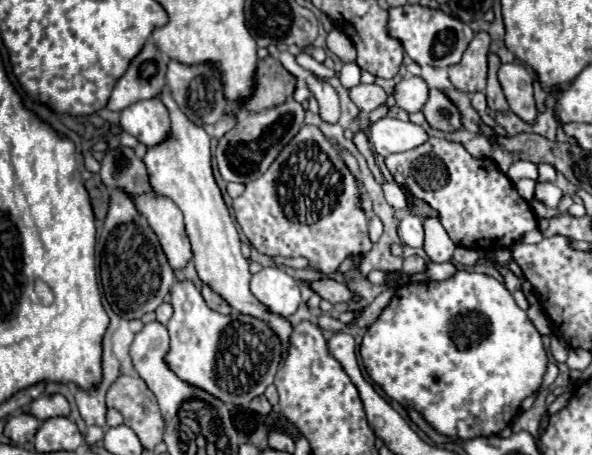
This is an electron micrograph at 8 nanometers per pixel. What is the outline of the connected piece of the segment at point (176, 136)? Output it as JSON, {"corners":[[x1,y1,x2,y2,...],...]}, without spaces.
{"corners":[[168,87,160,93,162,103,166,105,170,113,170,135,148,149,144,155,144,163,148,167,150,183,160,193,170,197,178,209,184,213,186,233,192,243,194,253,194,265,198,271,198,277,210,285,218,295,222,295,224,301,230,303,232,309,244,313,244,315,256,315,258,319,268,319,272,327,276,327,276,335,280,335,284,343,284,353,288,349,288,335,292,331,292,325,286,319,280,319,278,315,272,315,250,291,250,271,248,271,248,259,244,259,240,251,240,237,236,231,236,225,232,223,230,211,222,199,222,193,214,181,212,165,210,165,210,137,204,131,204,127,192,123,176,105,172,99]]}

